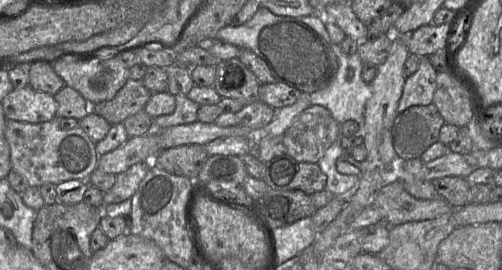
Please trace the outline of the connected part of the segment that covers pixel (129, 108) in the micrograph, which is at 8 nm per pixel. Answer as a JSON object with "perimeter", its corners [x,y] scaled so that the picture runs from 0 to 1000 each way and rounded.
{"perimeter":[[[255,293],[225,367],[181,393],[181,411],[221,463],[239,459],[287,407],[301,356],[303,344],[283,300]]]}

